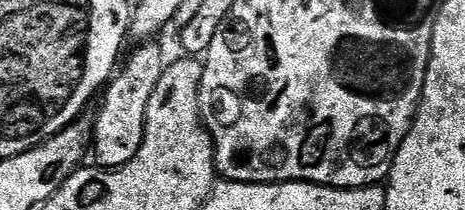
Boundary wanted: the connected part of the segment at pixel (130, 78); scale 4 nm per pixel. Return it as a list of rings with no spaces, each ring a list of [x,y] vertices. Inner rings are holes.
[[[156,44],[137,45],[137,50],[129,58],[127,55],[123,59],[122,65],[115,71],[114,77],[103,91],[104,99],[103,94],[99,99],[100,111],[92,122],[90,143],[91,153],[96,153],[97,167],[117,170],[120,166],[130,164],[130,160],[138,156],[138,148],[142,148],[146,132],[146,108],[150,108],[150,96],[154,96],[154,88],[158,88],[158,80],[162,80],[166,65],[163,52],[152,45]]]

